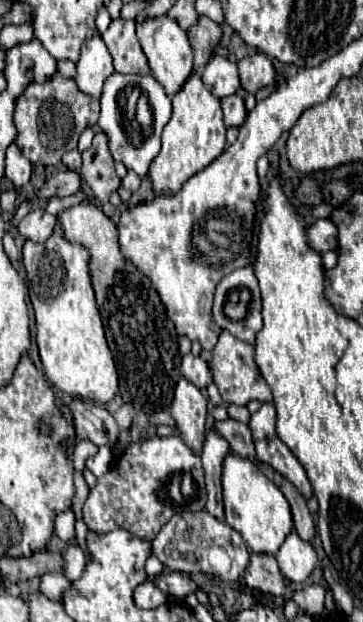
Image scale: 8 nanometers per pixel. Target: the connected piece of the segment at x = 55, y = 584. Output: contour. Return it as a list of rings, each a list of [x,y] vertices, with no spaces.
[[[46,573],[40,577],[40,591],[50,601],[62,601],[62,595],[72,587],[72,581],[68,581],[60,573]]]

